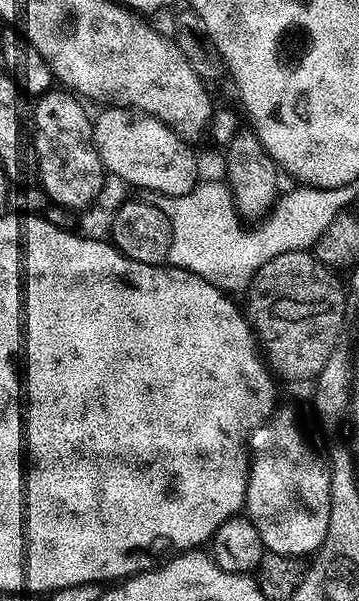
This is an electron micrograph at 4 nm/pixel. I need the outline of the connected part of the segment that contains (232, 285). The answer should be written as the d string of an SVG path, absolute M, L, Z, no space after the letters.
M197 183L196 188L185 196L158 196L153 195L150 203L155 208L162 210L172 227L172 245L168 251L167 263L173 268L185 268L187 272L198 274L198 278L206 278L215 288L221 292L229 294L243 293L255 278L256 272L270 262L278 254L287 252L303 252L306 246L316 245L322 238L324 231L318 228L311 236L308 231L312 228L312 204L304 200L301 204L292 204L288 196L281 195L272 205L270 211L263 217L261 224L256 224L253 228L247 228L240 219L241 213L236 209L233 200L231 187L227 183L204 184Z

